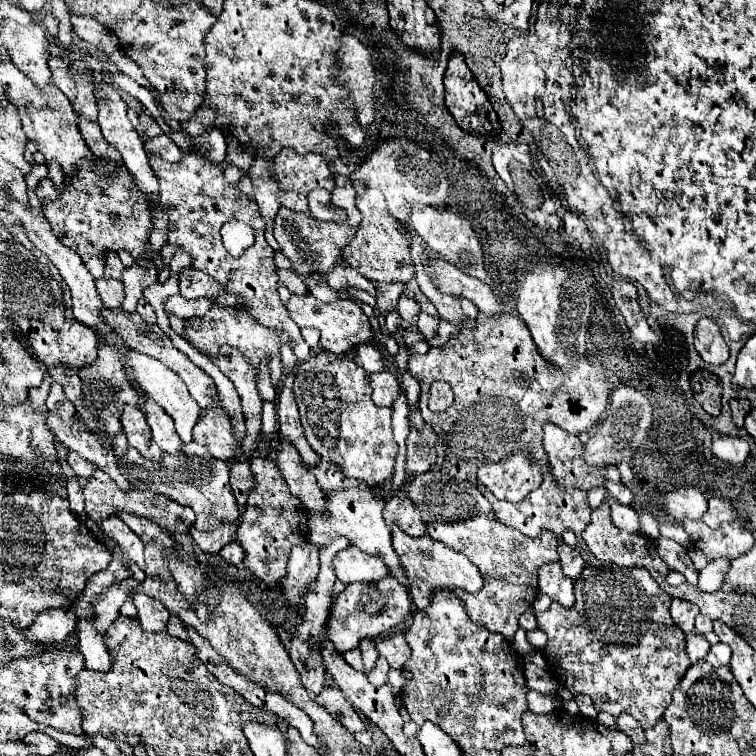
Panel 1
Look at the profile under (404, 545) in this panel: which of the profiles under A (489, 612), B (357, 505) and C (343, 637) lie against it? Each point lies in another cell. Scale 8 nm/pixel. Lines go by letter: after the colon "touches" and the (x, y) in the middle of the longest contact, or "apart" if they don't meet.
A: touches (478, 571)
B: touches (399, 558)
C: touches (411, 598)

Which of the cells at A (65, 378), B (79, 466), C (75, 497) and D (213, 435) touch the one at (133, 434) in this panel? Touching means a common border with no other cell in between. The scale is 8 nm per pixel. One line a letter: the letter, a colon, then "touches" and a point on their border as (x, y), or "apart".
A: touches (122, 411)
B: apart
C: apart
D: apart

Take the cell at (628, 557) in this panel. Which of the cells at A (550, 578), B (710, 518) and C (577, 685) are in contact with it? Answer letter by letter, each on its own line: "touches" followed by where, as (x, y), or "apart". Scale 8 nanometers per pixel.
A: apart
B: apart
C: touches (624, 566)

